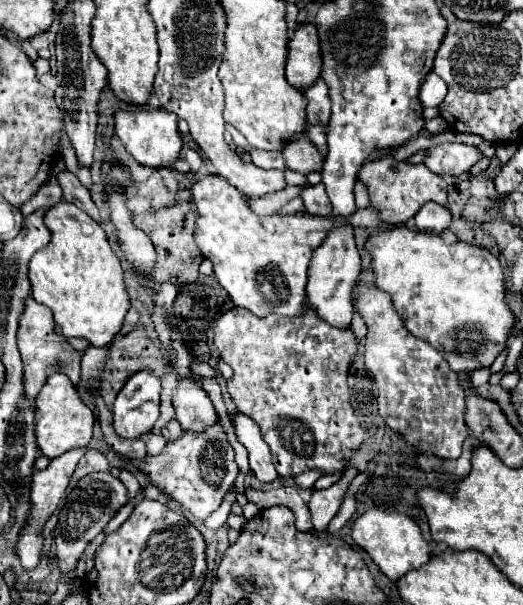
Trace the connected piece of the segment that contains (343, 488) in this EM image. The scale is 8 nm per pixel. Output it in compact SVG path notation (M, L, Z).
M348 467L348 469L344 469L342 477L332 487L322 489L322 491L312 491L308 507L310 507L310 515L312 515L312 525L316 531L326 531L330 519L338 513L338 509L344 501L344 495L356 475L358 475L358 469Z

